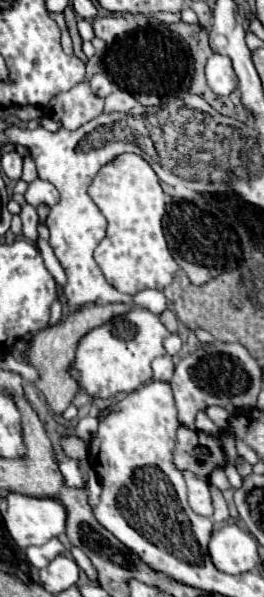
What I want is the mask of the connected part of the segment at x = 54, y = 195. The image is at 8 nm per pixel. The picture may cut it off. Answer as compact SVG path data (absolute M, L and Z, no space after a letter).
M37 177L33 182L28 184L25 199L27 199L31 205L40 205L42 203L55 205L57 204L57 199L60 199L60 197L59 192L51 183Z

